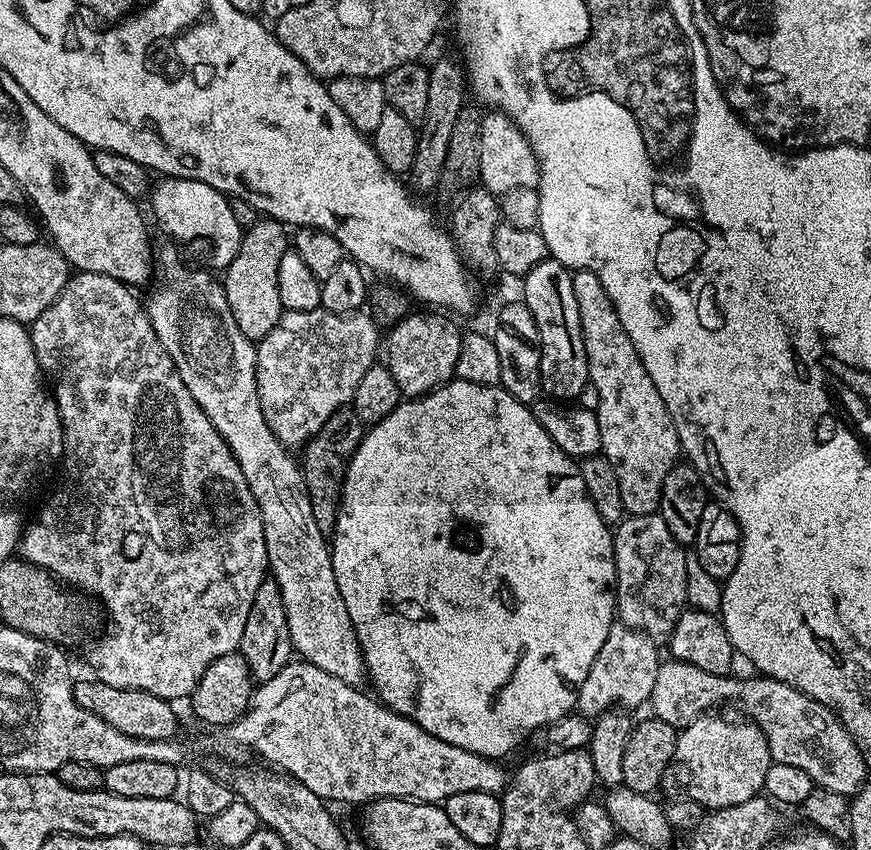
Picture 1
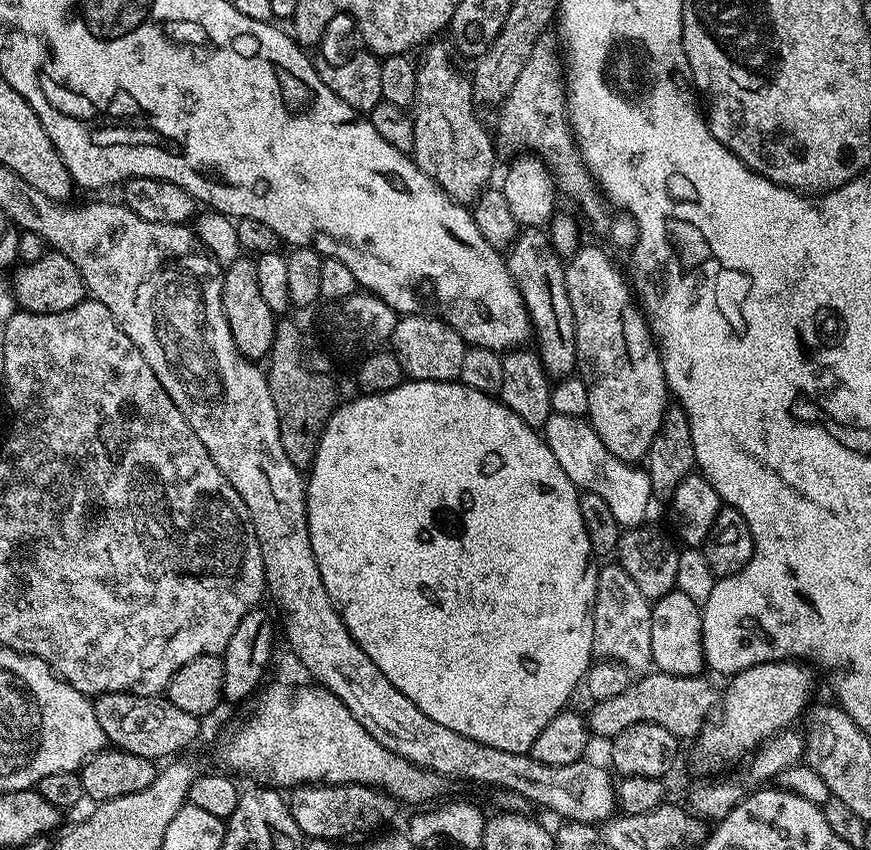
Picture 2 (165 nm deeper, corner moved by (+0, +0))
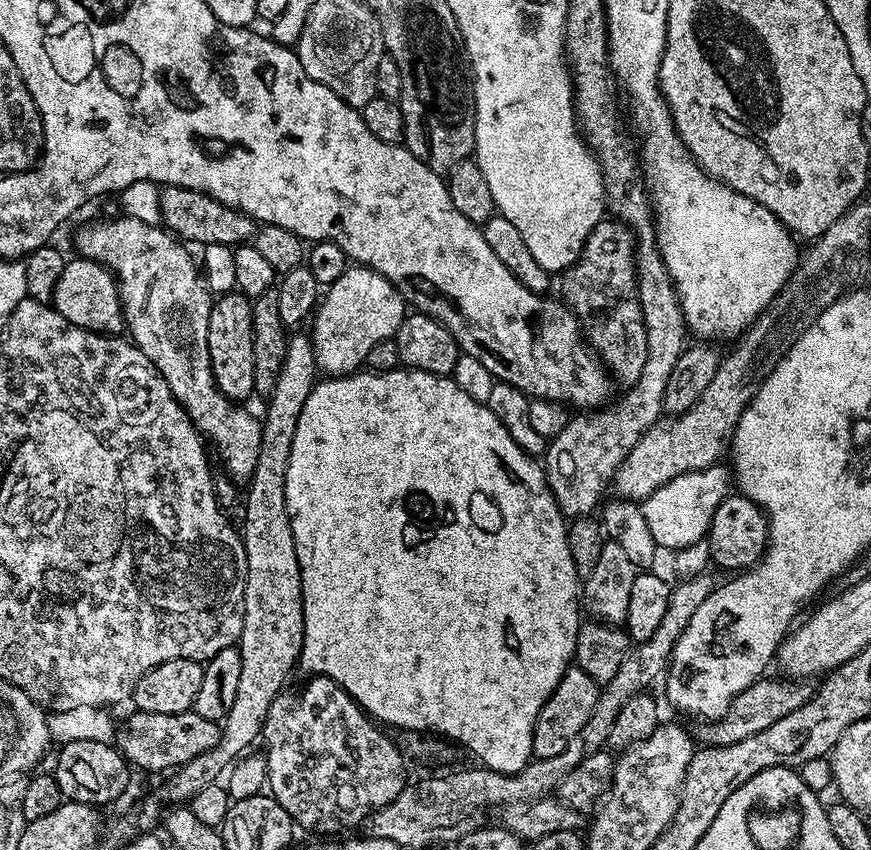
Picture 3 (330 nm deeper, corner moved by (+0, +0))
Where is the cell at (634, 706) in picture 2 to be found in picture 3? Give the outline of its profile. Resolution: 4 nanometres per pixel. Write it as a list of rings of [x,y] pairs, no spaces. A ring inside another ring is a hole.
[[[761,678],[755,680],[742,694],[738,694],[730,702],[726,714],[721,720],[701,723],[700,736],[703,743],[708,746],[721,748],[730,746],[734,742],[742,742],[742,738],[750,738],[750,734],[759,734],[766,730],[766,726],[774,726],[781,718],[786,718],[786,714],[791,714],[798,710],[798,706],[807,704],[814,693],[811,683],[793,680],[791,678],[779,678],[780,680],[768,680]]]

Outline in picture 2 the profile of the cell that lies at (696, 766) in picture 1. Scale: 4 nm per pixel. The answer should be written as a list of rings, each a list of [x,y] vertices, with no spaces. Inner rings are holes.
[[[775,660],[735,673],[727,681],[728,689],[725,692],[723,689],[718,719],[709,723],[704,731],[695,737],[694,745],[696,744],[696,752],[700,755],[701,762],[728,764],[739,756],[747,757],[765,740],[795,725],[795,720],[800,715],[801,719],[809,707],[808,699],[811,698],[812,687],[816,684],[815,675],[817,676],[817,673],[807,663],[799,660]]]

